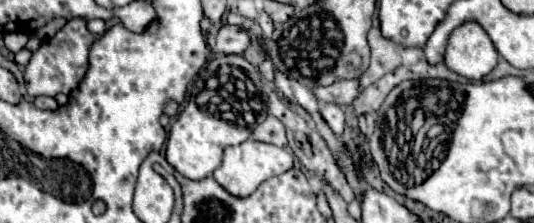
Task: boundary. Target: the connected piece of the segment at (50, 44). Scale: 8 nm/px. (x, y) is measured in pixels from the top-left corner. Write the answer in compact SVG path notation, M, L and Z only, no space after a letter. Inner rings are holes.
M68 20L56 36L42 42L38 52L32 54L30 64L24 70L26 90L30 96L56 96L58 92L70 94L84 78L88 70L88 50L94 42L94 34L88 32L84 20Z

